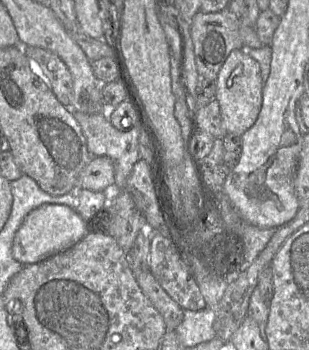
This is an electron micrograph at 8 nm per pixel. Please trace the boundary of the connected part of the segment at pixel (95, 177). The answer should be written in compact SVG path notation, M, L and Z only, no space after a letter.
M107 156L92 157L78 179L78 189L113 191L115 169Z

